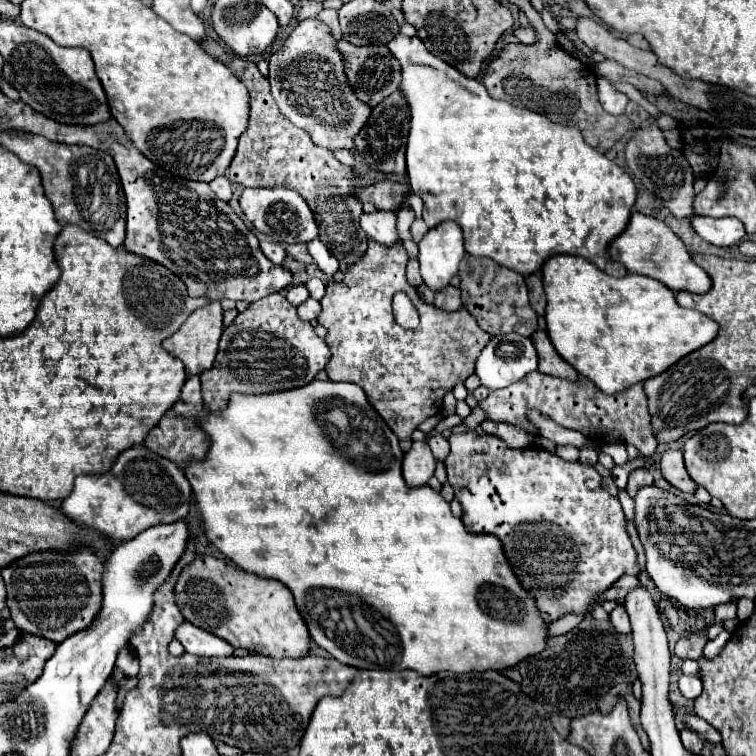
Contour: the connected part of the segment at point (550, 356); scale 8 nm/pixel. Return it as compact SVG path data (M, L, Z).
M535 329L535 333L531 335L531 341L539 355L539 371L543 371L547 375L563 377L563 379L579 377L579 373L567 361L563 361L559 357L559 353L555 351L555 347L549 341L549 335L543 329Z

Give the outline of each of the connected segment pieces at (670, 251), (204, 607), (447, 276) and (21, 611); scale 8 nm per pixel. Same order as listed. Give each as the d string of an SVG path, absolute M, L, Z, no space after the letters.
M637 211L631 213L631 219L629 219L625 231L609 243L607 253L615 261L623 263L629 273L639 273L639 275L659 279L663 285L667 285L673 291L705 293L711 287L709 275L699 265L693 263L683 241L663 221L637 213Z
M197 555L179 575L175 585L175 603L183 617L207 627L235 647L269 657L305 657L309 649L309 633L299 617L291 591L273 579L255 577L243 569L231 567L223 559Z
M453 221L429 229L419 241L419 265L423 283L431 291L441 291L459 273L459 263L465 257L463 233Z
M89 547L25 555L3 567L3 581L7 585L7 607L17 629L55 643L85 629L101 605L101 559Z

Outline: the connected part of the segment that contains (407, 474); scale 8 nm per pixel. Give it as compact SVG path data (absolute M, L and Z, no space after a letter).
M415 441L413 447L405 453L403 459L403 479L409 487L419 487L419 485L427 485L427 481L433 477L435 473L435 457L429 449L427 443L423 441Z

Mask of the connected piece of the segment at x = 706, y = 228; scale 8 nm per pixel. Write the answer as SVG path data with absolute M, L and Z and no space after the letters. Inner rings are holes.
M693 217L691 225L701 239L717 247L729 247L745 237L745 227L735 217L723 217L723 219Z

